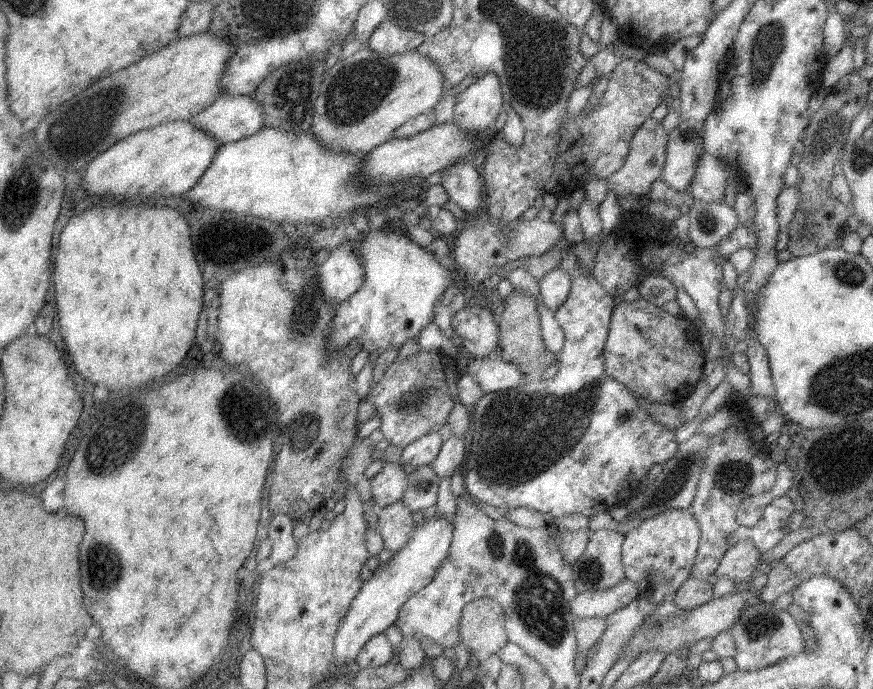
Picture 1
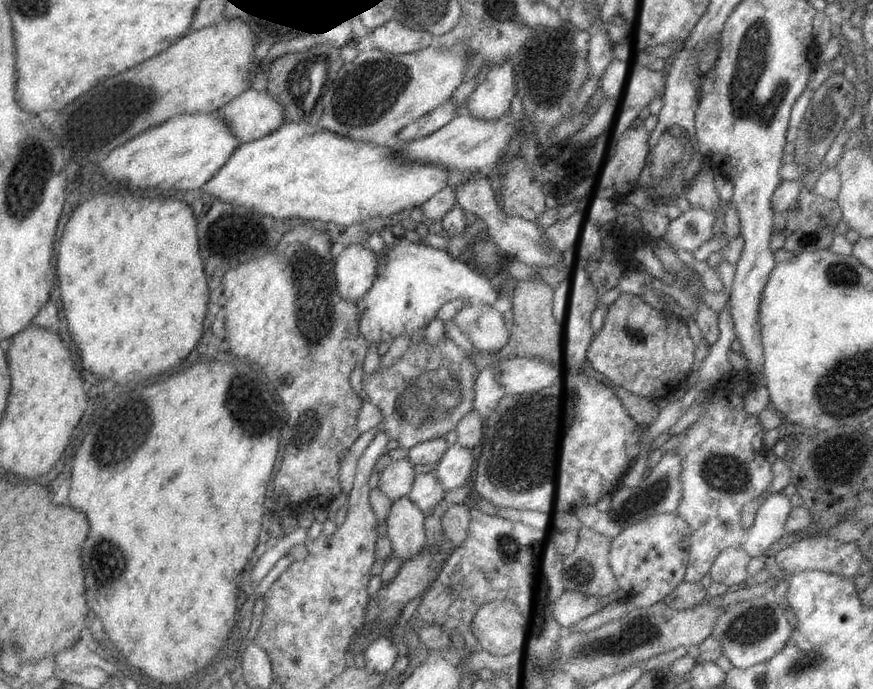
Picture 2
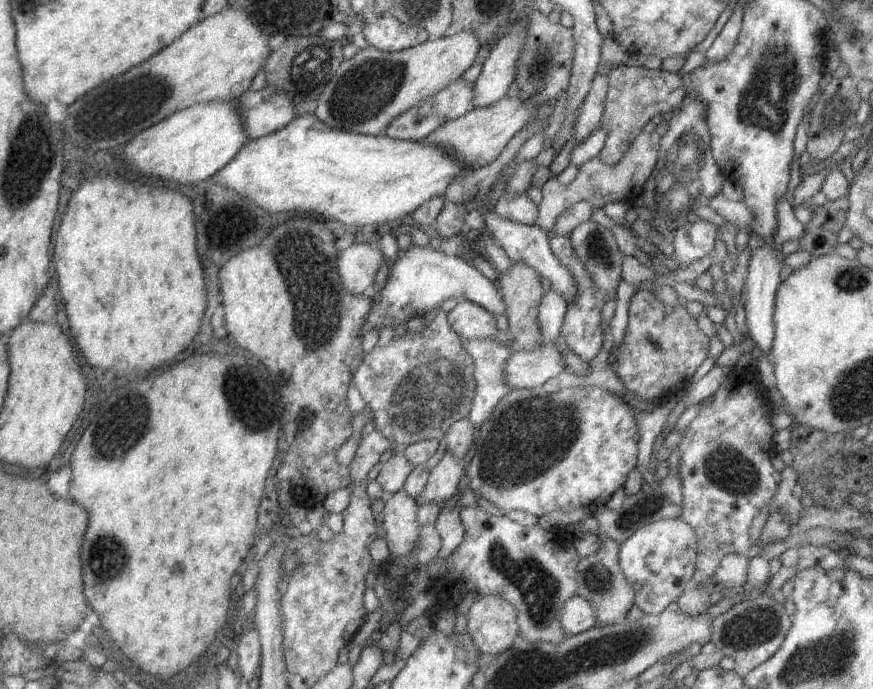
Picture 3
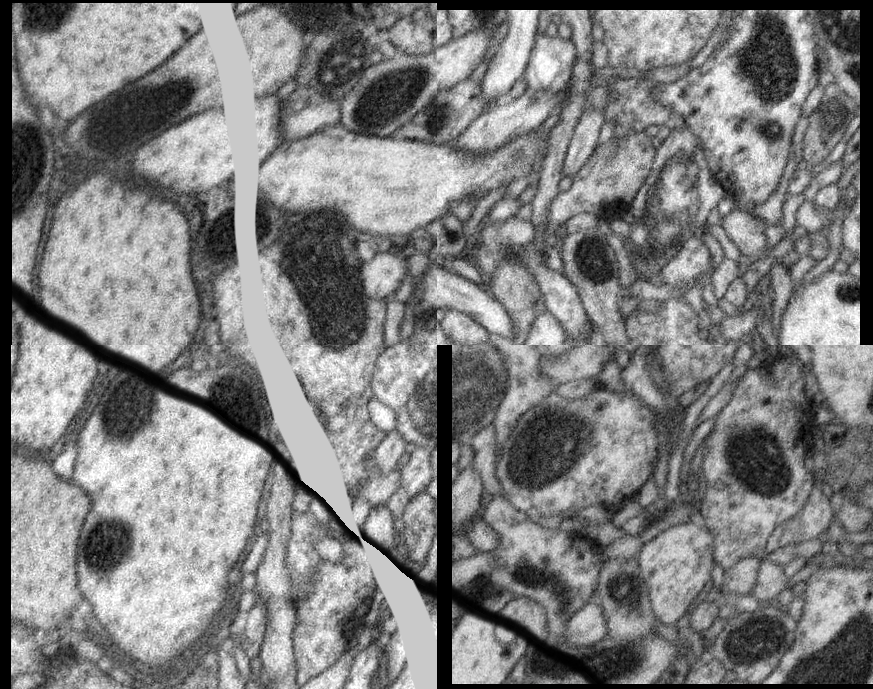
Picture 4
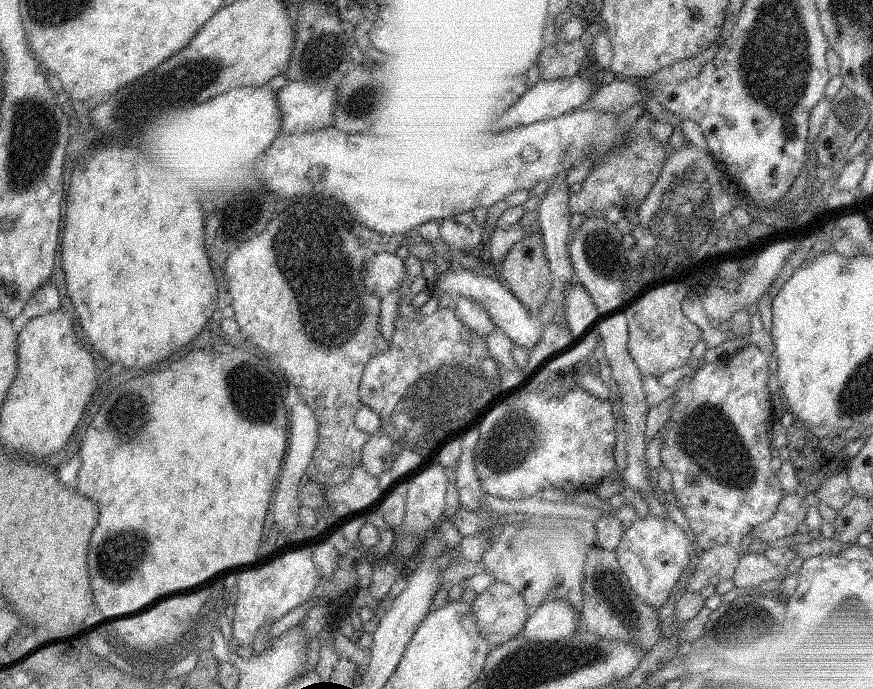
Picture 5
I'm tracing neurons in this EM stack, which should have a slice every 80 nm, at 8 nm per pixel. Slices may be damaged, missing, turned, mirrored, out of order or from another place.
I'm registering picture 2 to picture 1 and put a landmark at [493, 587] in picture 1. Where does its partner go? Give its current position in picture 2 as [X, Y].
[505, 589]

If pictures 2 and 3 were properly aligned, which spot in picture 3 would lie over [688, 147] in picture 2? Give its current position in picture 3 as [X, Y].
[701, 149]

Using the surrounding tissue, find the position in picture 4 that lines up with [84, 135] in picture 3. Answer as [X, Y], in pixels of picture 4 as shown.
[75, 153]

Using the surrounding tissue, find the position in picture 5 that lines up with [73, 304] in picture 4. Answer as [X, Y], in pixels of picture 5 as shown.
[93, 282]

